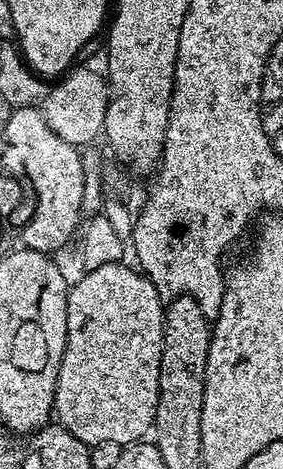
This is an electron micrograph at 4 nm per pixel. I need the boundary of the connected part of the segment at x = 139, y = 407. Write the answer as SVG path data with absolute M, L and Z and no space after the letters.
M108 260L100 268L88 272L84 280L73 283L66 295L68 332L52 414L57 425L87 444L115 442L125 448L143 441L154 425L160 392L164 302L156 292L154 281L131 266Z

